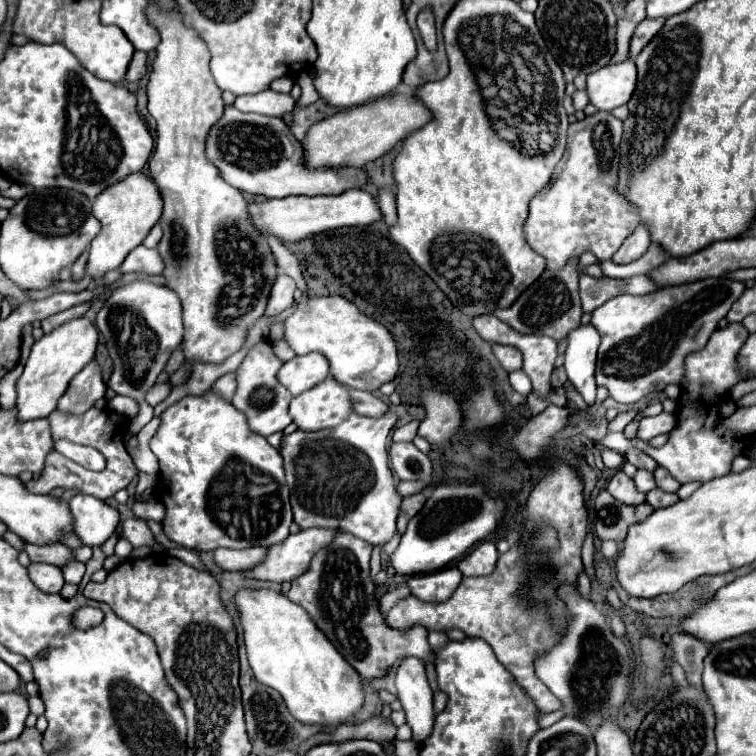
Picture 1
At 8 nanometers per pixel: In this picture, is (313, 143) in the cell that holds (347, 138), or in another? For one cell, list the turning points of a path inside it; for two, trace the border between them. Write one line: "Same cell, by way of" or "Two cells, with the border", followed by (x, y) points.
Same cell, by way of (331, 143)

